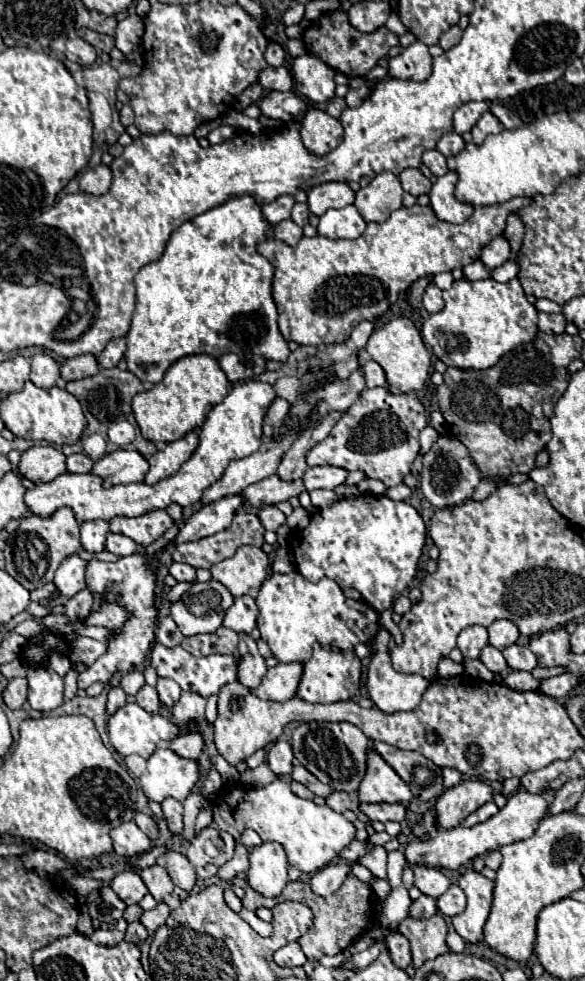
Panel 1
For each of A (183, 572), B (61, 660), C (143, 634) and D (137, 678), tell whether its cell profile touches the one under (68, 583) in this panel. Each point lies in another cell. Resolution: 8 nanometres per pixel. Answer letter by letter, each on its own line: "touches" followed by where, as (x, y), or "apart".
A: apart
B: apart
C: touches (85, 574)
D: apart

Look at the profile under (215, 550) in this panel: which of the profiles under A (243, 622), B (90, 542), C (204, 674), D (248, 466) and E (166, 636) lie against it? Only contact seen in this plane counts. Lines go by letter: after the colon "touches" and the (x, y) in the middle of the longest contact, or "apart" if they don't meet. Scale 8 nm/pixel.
A: apart
B: apart
C: apart
D: apart
E: apart

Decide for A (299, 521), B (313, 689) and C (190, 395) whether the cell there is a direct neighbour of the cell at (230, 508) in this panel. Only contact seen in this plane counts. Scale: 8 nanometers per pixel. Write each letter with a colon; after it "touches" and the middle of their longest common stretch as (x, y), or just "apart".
A: apart
B: apart
C: apart

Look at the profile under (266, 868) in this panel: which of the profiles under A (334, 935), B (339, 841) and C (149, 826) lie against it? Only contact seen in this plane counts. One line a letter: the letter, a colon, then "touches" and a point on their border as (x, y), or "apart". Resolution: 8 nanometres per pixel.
A: touches (283, 889)
B: touches (282, 847)
C: apart

